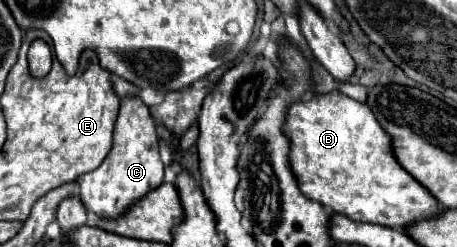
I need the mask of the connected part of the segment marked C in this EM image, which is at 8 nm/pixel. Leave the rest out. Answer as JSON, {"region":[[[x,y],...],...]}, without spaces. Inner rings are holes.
{"region":[[[124,98],[120,102],[120,114],[114,126],[114,144],[104,162],[78,178],[80,200],[84,208],[98,218],[120,218],[132,204],[156,190],[164,182],[164,164],[158,152],[156,124],[148,112],[148,106],[138,98]]]}

